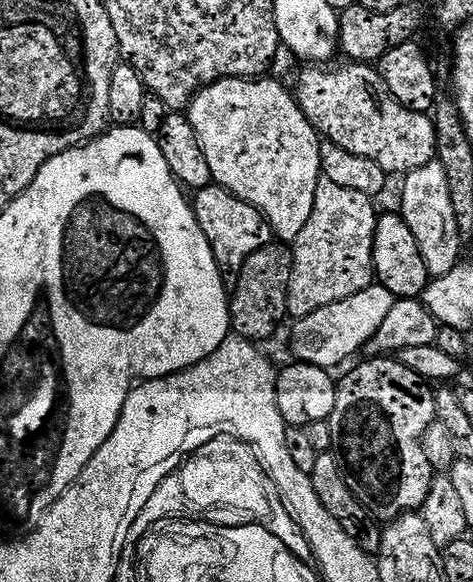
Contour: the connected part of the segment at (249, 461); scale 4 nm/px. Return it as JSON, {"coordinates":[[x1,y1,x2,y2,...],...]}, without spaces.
{"coordinates":[[233,435,214,436,192,454,172,479,157,488,157,496,143,507,140,518,144,524,192,519,210,527,259,525,284,541,298,532,297,522,279,500,274,483,267,476,253,445]]}

